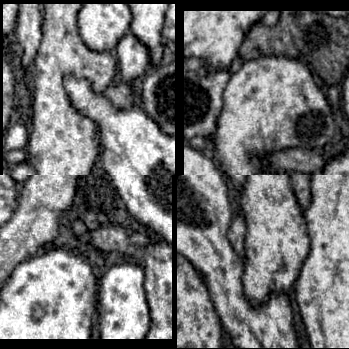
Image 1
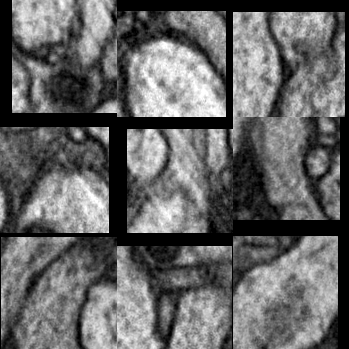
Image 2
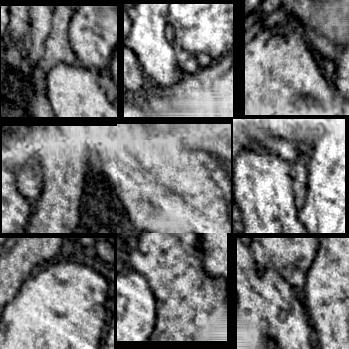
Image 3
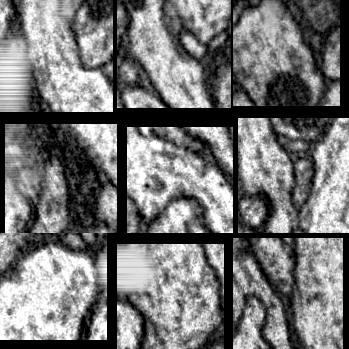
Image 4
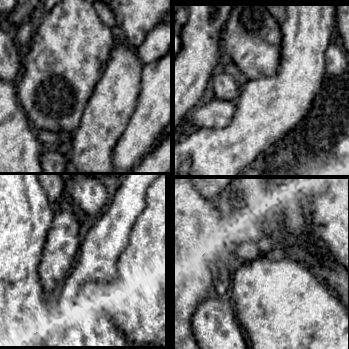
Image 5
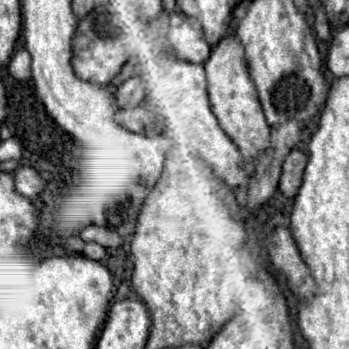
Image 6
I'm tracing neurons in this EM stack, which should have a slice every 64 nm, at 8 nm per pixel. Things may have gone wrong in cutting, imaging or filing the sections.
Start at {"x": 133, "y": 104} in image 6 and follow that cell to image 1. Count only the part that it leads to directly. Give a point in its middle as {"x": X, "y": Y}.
{"x": 134, "y": 59}

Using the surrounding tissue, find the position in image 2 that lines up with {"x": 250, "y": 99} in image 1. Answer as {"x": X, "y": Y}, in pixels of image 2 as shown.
{"x": 99, "y": 216}

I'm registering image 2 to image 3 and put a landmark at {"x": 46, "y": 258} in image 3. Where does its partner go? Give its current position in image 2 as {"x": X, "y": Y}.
{"x": 183, "y": 32}

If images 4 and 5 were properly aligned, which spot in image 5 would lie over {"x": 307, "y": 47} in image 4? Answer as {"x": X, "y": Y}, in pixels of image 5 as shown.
{"x": 33, "y": 52}

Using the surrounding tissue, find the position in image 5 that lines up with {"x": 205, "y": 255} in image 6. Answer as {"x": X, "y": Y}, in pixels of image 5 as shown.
{"x": 145, "y": 245}

